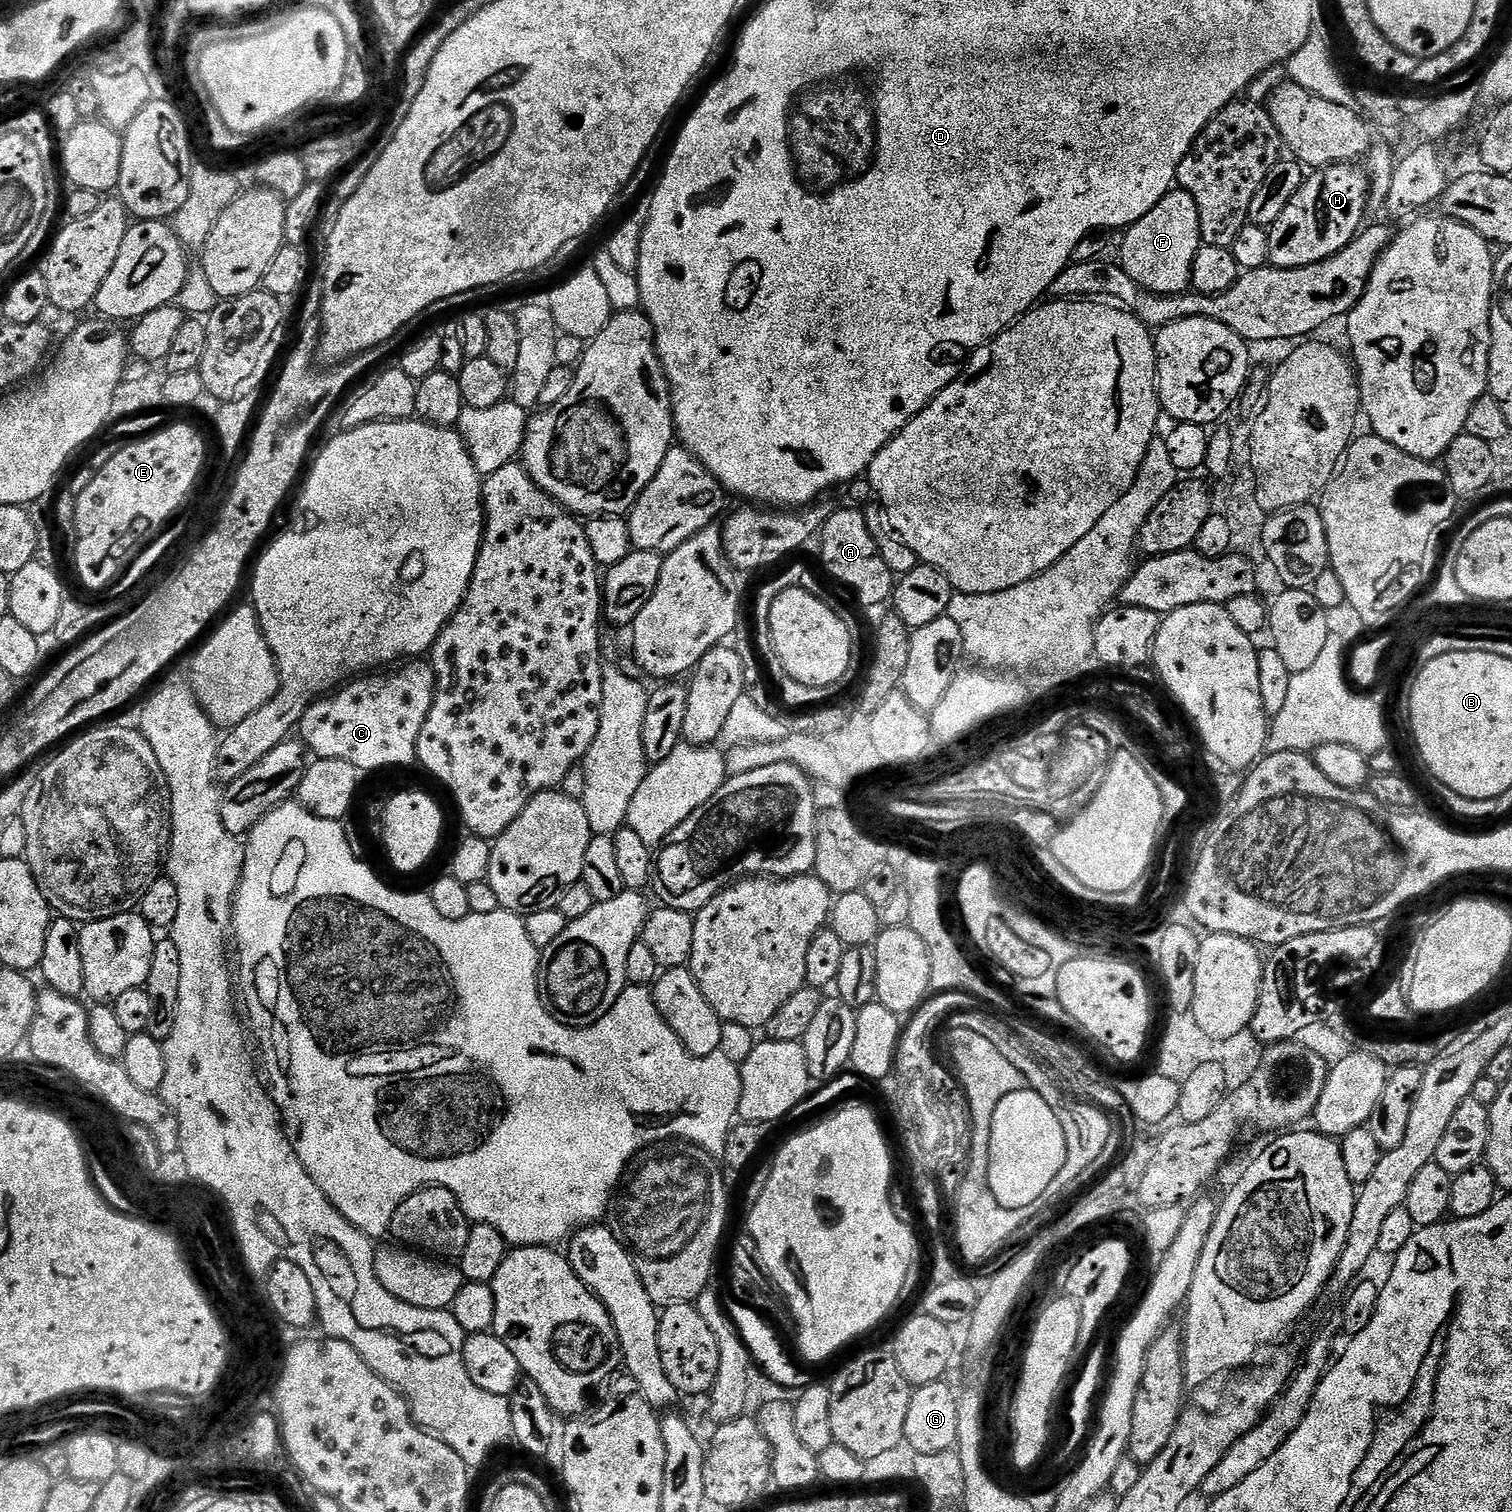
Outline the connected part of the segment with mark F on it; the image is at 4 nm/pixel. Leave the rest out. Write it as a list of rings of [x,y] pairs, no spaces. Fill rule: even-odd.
[[[1183,190],[1167,192],[1162,202],[1158,202],[1150,214],[1131,224],[1123,236],[1118,263],[1139,288],[1163,296],[1189,291],[1194,258],[1202,243],[1198,206],[1190,193]]]

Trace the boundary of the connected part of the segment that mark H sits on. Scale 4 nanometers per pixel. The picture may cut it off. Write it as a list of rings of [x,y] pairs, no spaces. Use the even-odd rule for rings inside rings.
[[[1359,163],[1350,164],[1330,164],[1326,168],[1317,168],[1305,179],[1304,185],[1298,190],[1298,194],[1294,194],[1294,198],[1290,198],[1290,206],[1286,206],[1286,210],[1282,210],[1280,217],[1272,223],[1272,227],[1268,229],[1268,237],[1270,238],[1270,258],[1268,264],[1273,268],[1301,268],[1302,266],[1310,266],[1314,262],[1322,262],[1326,258],[1330,258],[1334,254],[1338,254],[1338,250],[1345,248],[1349,244],[1357,232],[1360,231],[1365,223],[1364,211],[1368,208],[1368,176],[1360,169]]]

